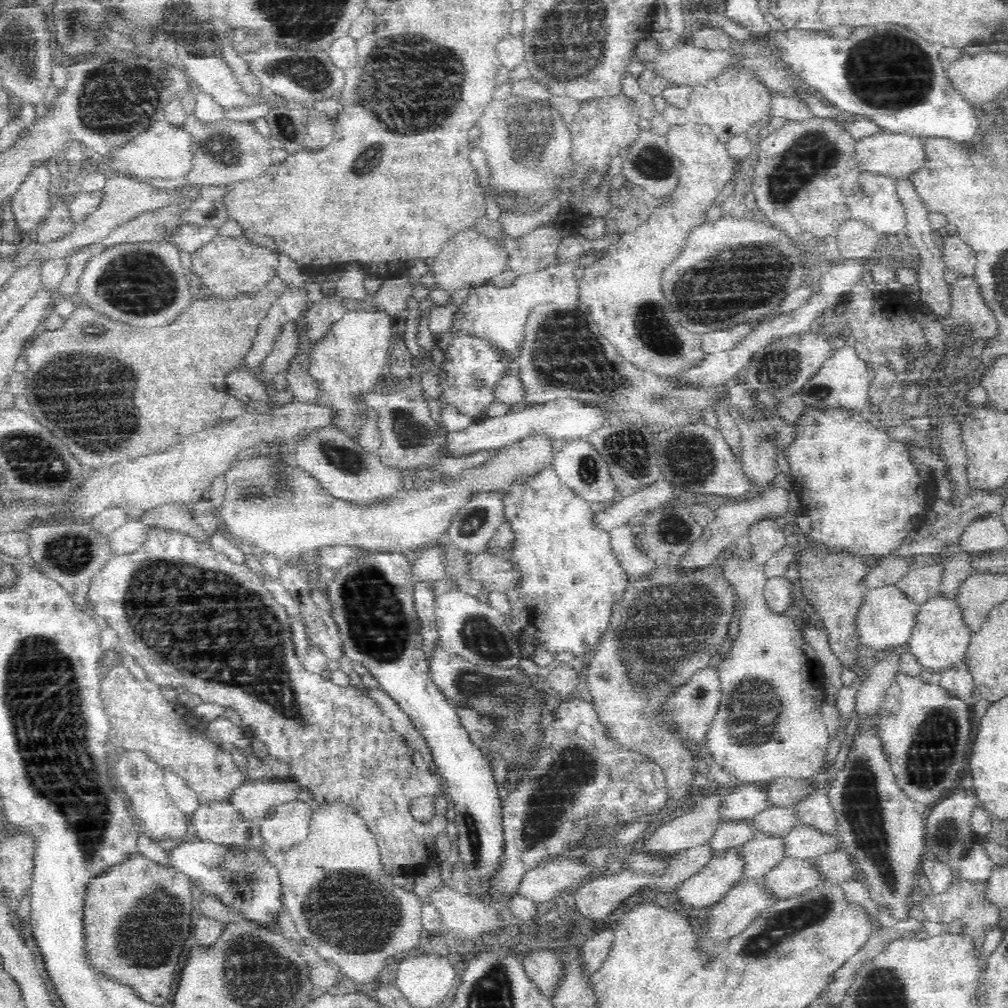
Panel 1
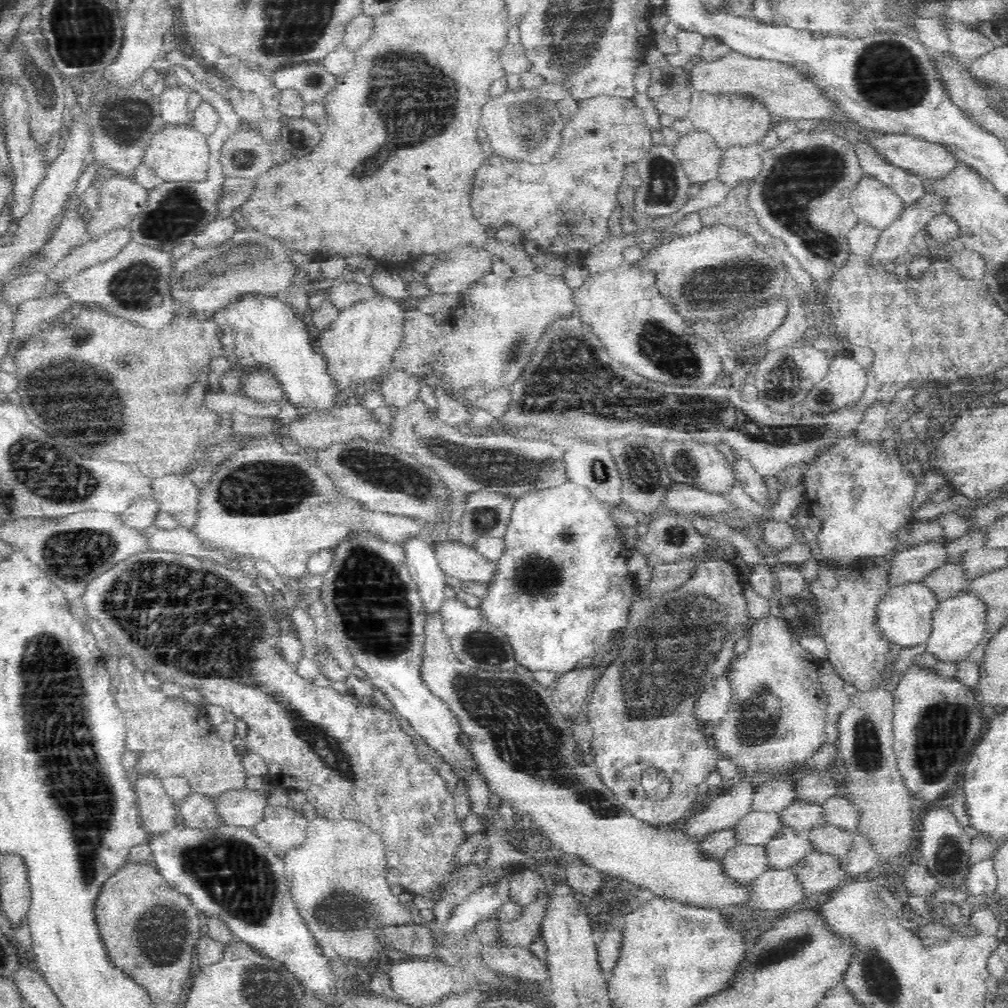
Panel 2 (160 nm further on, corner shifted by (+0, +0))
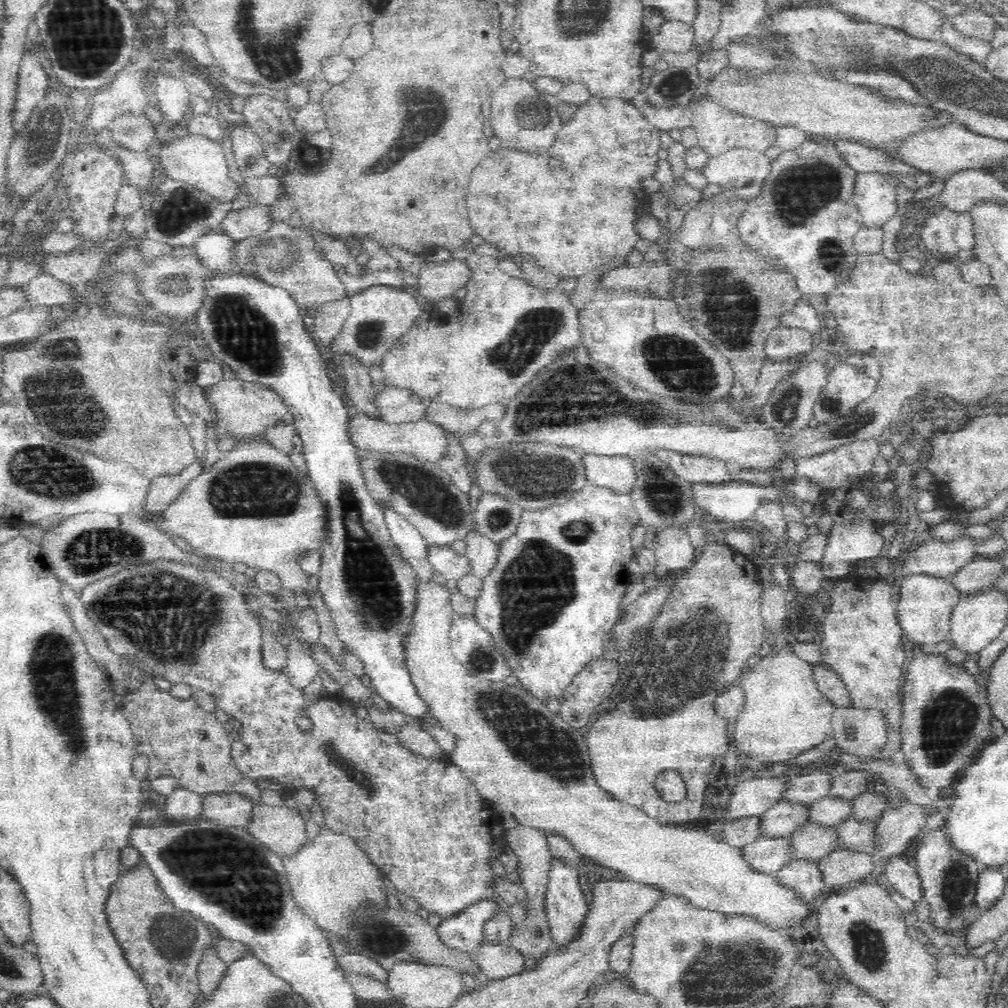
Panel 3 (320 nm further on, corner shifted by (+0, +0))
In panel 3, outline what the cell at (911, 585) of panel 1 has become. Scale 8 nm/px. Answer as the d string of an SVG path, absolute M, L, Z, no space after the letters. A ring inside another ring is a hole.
M980 557L968 562L947 579L960 596L966 597L990 589L996 578L1005 572L998 561Z

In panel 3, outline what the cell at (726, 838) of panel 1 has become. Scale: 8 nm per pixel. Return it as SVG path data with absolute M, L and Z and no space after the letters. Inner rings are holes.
M779 800L759 816L760 838L789 839L806 822L807 805Z

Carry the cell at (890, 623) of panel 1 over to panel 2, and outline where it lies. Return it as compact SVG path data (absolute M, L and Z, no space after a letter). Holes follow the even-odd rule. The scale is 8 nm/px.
M905 583L891 587L876 605L876 629L890 646L906 649L922 644L932 628L932 612L938 600L920 583Z

